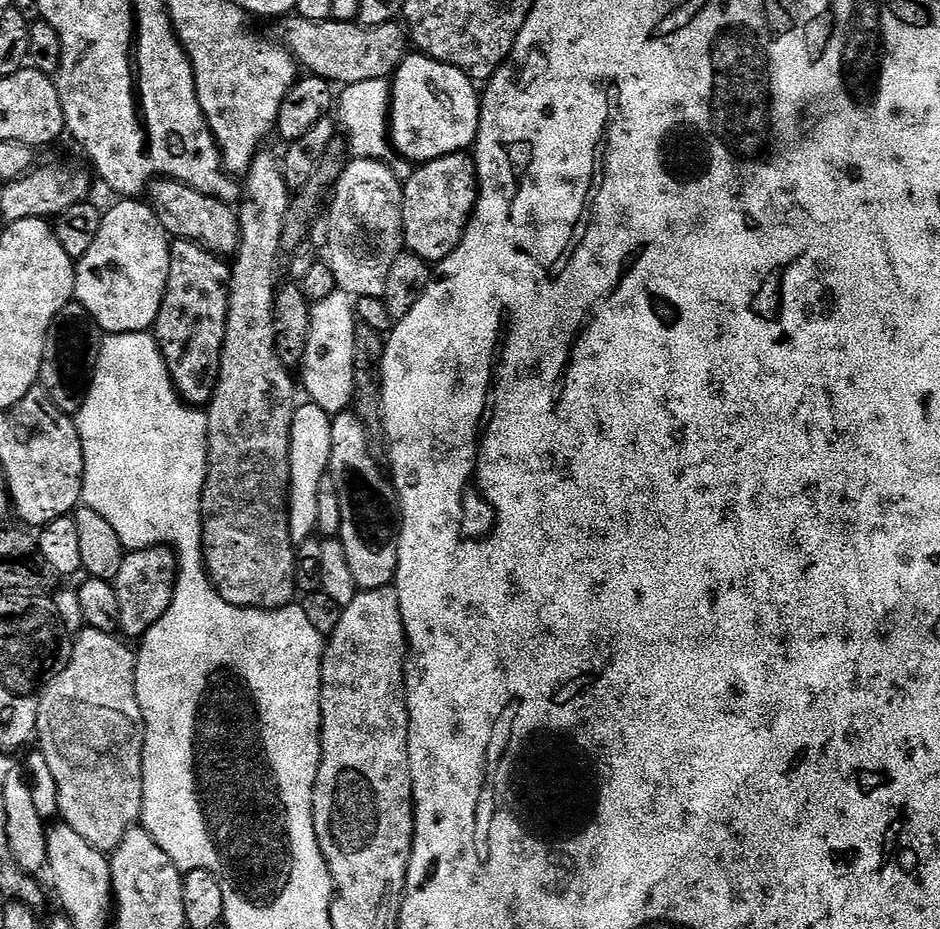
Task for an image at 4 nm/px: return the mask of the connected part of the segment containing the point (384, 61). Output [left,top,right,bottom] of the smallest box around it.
[279,14,410,86]

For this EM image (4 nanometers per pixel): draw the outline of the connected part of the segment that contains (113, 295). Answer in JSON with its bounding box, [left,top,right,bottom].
[75,198,170,336]

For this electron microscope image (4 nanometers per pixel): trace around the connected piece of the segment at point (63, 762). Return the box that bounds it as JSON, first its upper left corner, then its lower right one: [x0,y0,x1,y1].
[35,627,144,854]

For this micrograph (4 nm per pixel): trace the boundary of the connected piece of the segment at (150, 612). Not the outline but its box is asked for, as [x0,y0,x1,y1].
[114,546,177,638]

